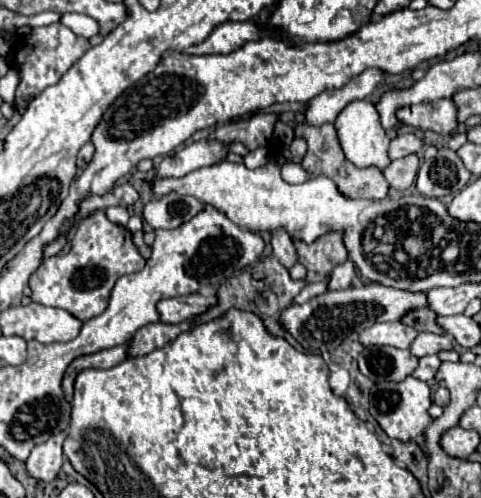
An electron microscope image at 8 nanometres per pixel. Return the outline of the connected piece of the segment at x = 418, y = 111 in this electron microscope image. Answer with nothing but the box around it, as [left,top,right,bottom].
[398,99,458,135]

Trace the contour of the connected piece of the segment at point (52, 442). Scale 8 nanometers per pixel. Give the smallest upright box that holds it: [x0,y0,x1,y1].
[26,431,66,481]

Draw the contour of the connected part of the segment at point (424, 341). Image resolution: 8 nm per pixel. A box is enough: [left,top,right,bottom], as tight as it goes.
[410,333,452,359]

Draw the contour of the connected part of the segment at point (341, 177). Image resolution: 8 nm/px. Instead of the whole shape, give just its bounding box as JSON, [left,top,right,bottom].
[296,123,388,197]

